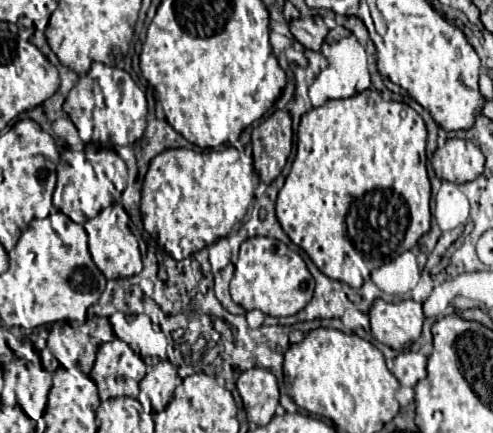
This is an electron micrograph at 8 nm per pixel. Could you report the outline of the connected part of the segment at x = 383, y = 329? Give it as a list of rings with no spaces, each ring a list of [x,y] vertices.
[[[376,300],[368,312],[370,316],[370,326],[372,326],[372,336],[390,346],[396,352],[404,352],[408,350],[422,334],[422,322],[424,322],[424,314],[422,314],[422,304],[414,302],[414,300],[402,300],[402,302],[384,302],[384,300]]]

